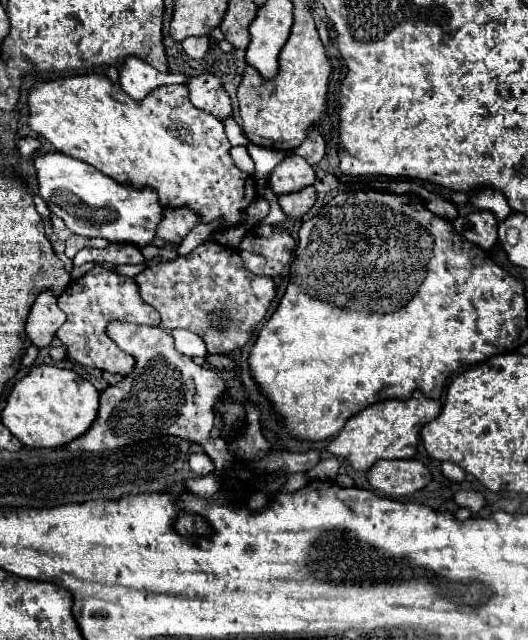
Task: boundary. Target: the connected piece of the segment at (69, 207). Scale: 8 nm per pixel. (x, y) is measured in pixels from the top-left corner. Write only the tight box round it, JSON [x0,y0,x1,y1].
[32,152,162,246]

